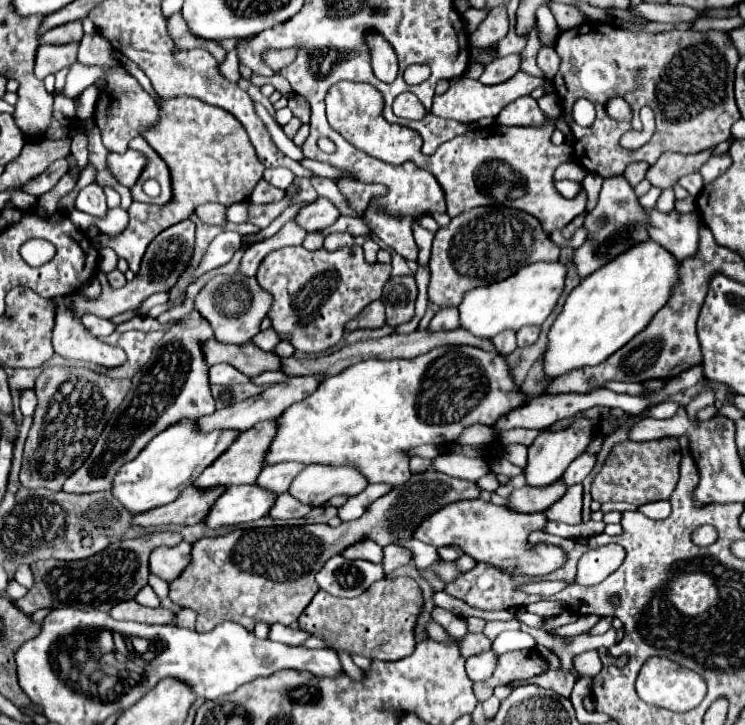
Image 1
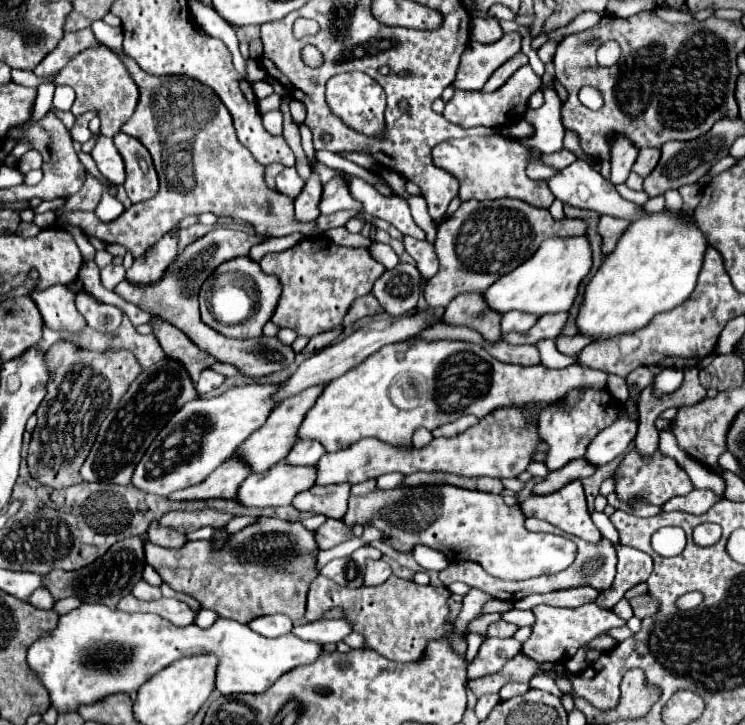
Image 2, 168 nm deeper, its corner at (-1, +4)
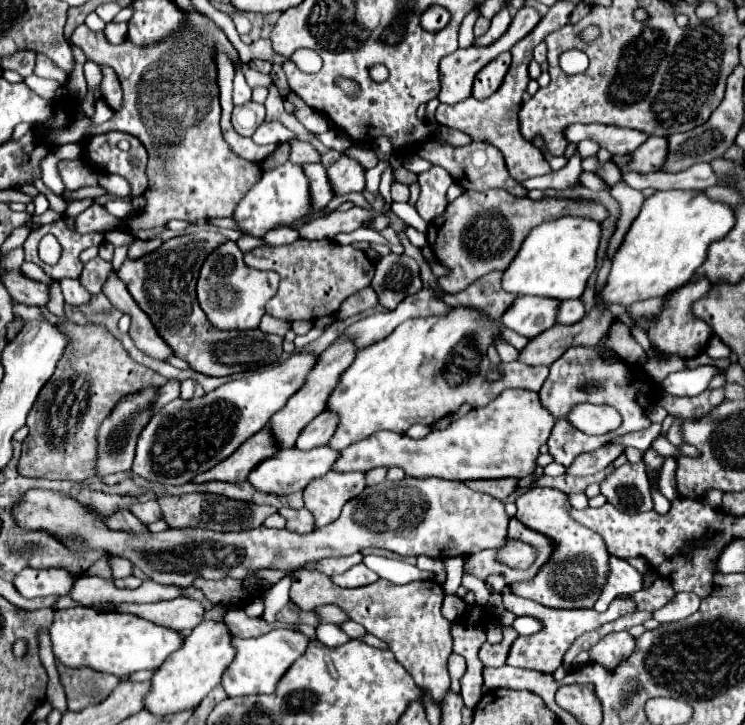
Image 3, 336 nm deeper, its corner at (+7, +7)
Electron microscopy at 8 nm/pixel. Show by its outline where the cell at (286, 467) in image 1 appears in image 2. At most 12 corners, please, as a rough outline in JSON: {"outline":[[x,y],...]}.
{"outline":[[296,441],[288,465],[316,465],[324,455],[318,441]]}

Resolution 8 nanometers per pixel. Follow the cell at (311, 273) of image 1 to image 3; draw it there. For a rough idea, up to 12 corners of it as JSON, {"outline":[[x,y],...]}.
{"outline":[[334,240],[258,246],[250,268],[280,276],[266,314],[334,314],[374,264]]}

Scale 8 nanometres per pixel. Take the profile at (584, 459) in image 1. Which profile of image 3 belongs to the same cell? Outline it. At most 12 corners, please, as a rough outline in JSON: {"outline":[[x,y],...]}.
{"outline":[[662,424],[630,432],[614,442],[646,452],[660,434]]}

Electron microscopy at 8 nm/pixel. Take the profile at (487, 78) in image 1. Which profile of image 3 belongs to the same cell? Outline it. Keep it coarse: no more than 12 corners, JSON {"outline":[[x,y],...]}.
{"outline":[[500,54],[474,78],[472,96],[490,98],[502,84],[512,56]]}

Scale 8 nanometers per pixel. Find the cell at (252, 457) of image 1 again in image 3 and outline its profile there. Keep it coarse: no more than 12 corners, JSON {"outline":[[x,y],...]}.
{"outline":[[344,336],[320,354],[304,390],[270,418],[280,448],[292,448],[356,358]]}

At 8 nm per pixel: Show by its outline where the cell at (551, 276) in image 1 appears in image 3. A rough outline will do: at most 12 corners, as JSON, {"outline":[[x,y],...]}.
{"outline":[[600,222],[536,226],[502,278],[524,296],[580,298]]}

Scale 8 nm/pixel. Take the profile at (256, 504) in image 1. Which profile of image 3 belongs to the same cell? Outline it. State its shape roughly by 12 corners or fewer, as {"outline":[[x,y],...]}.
{"outline":[[330,446],[288,448],[248,476],[254,488],[292,494],[340,458]]}

